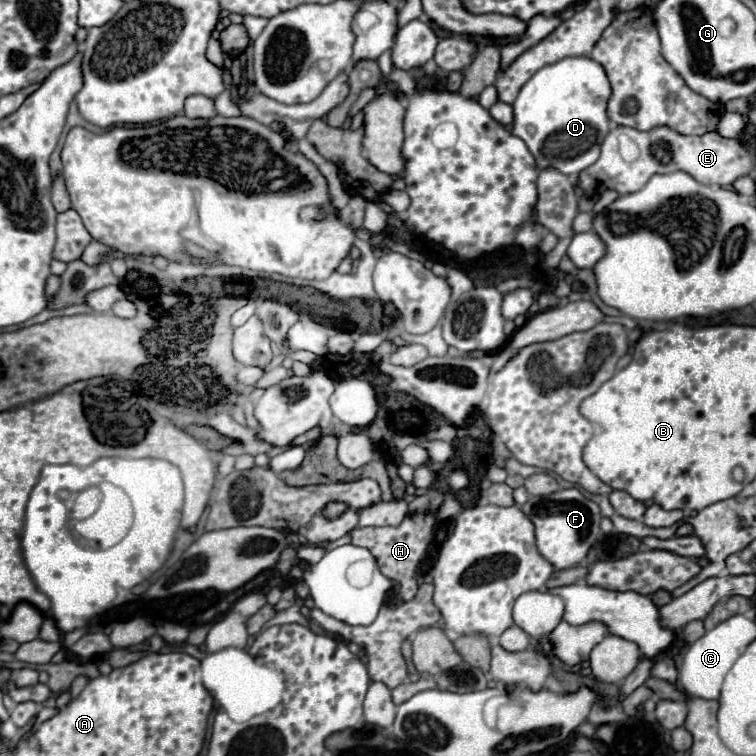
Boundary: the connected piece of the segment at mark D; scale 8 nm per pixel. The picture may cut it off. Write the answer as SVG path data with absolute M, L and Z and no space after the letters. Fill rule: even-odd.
M589 56L563 58L541 68L513 102L513 134L519 136L537 160L537 168L557 168L563 174L579 174L599 158L599 148L609 134L607 100L611 82L605 68Z

